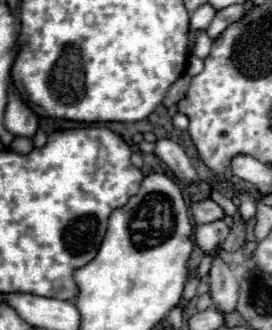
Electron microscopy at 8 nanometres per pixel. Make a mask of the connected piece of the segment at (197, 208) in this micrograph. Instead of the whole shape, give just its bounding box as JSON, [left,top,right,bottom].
[193,199,225,225]

